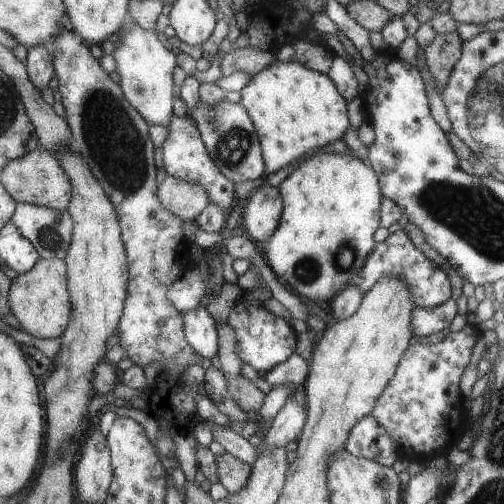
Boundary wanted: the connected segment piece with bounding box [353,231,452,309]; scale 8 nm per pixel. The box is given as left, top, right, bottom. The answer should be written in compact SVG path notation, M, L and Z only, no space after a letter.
M405 231L389 234L384 242L376 244L364 264L361 275L353 283L357 290L366 295L381 279L399 279L407 289L409 300L414 307L433 308L451 298L452 286L446 272L439 268L411 242Z

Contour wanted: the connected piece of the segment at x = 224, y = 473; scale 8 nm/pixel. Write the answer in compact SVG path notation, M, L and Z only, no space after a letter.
M229 454L216 456L219 476L216 481L221 483L230 495L237 494L248 485L251 467Z

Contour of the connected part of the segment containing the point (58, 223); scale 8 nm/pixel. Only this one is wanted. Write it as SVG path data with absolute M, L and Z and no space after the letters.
M18 204L11 224L35 246L39 257L64 259L71 242L73 221L66 210Z

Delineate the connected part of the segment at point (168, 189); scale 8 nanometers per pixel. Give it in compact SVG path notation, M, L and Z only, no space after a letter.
M169 175L157 185L156 195L166 211L183 222L194 221L209 204L201 185L180 181Z

